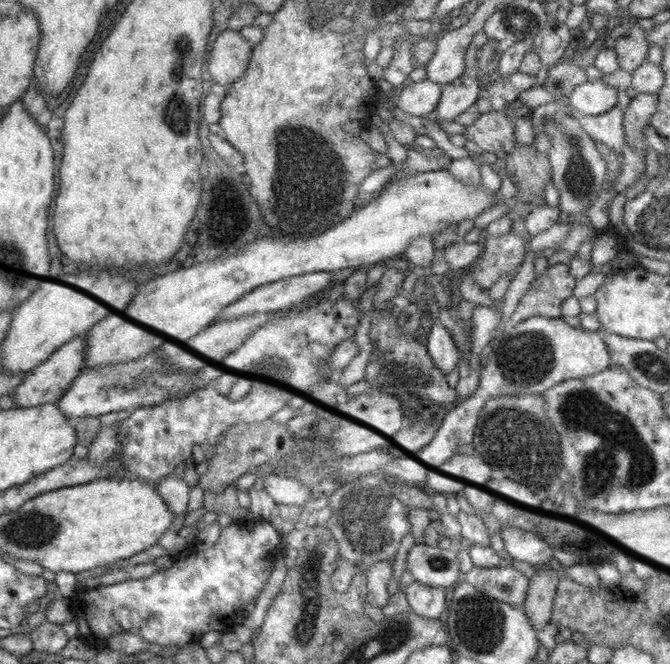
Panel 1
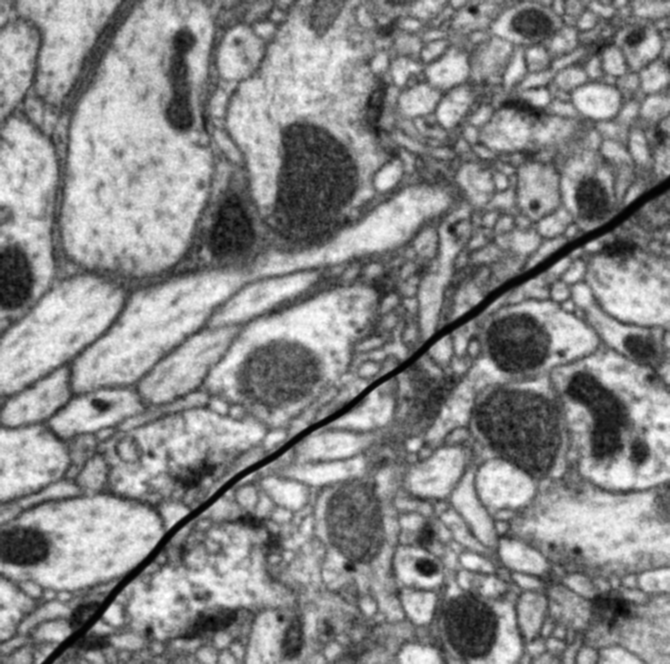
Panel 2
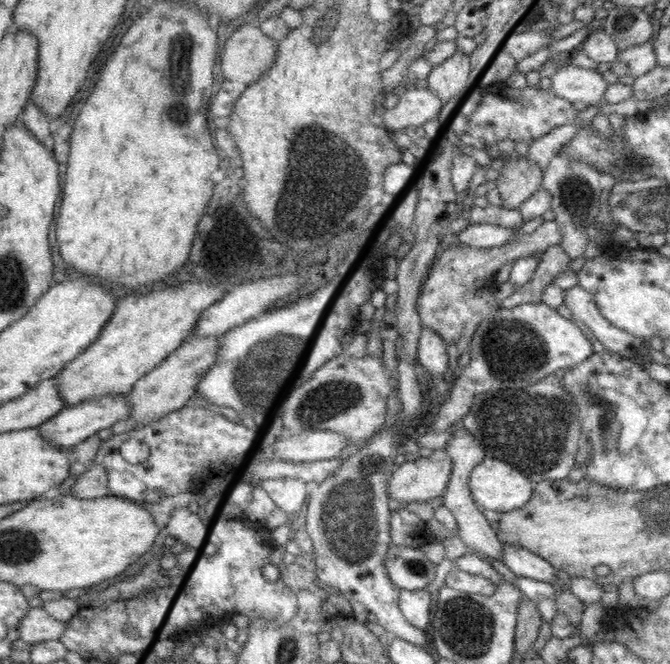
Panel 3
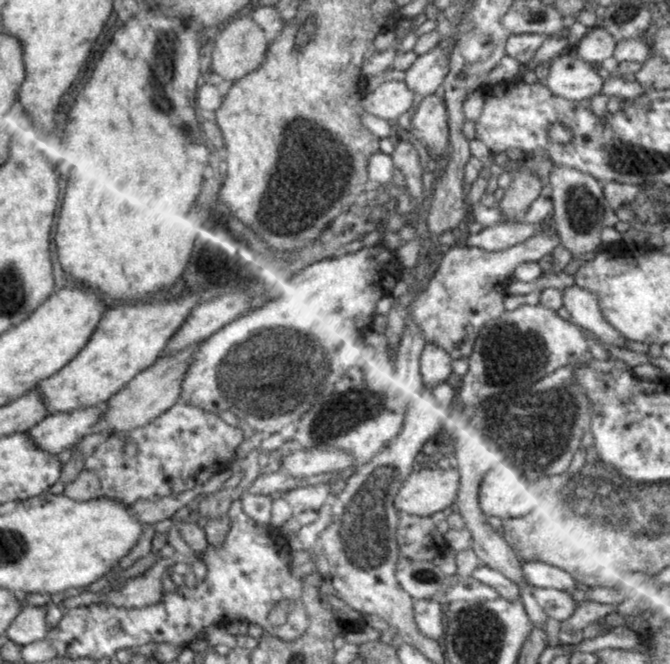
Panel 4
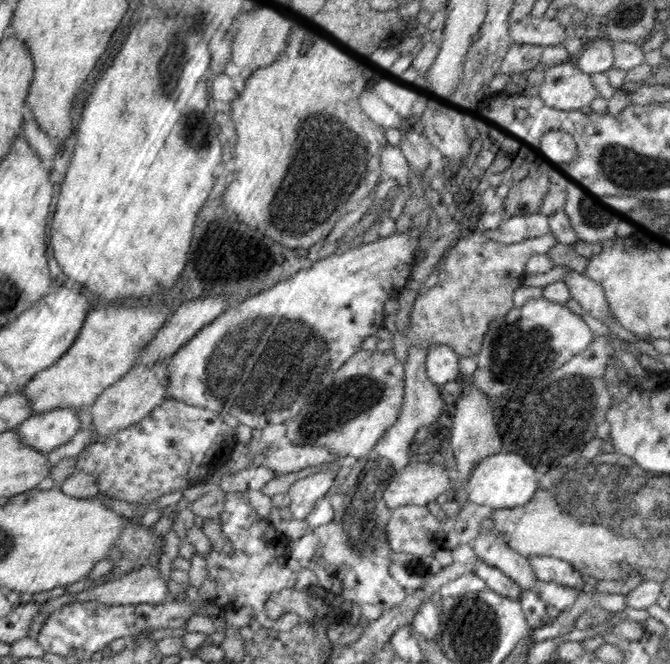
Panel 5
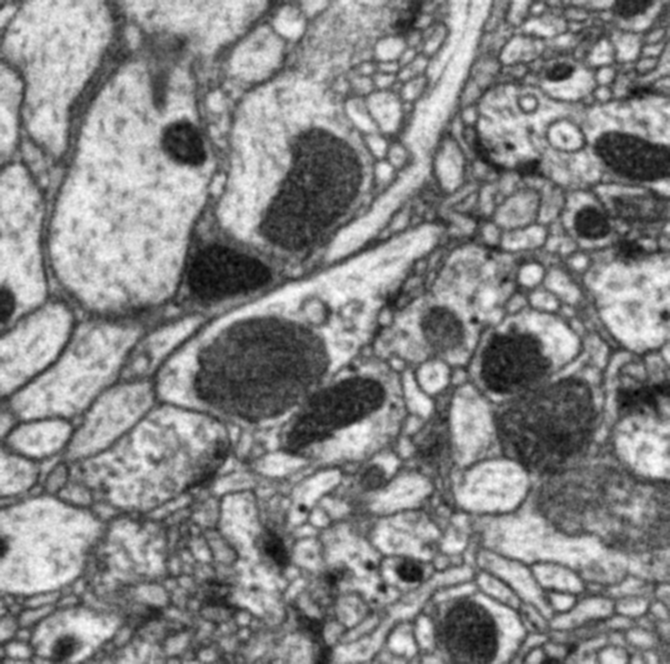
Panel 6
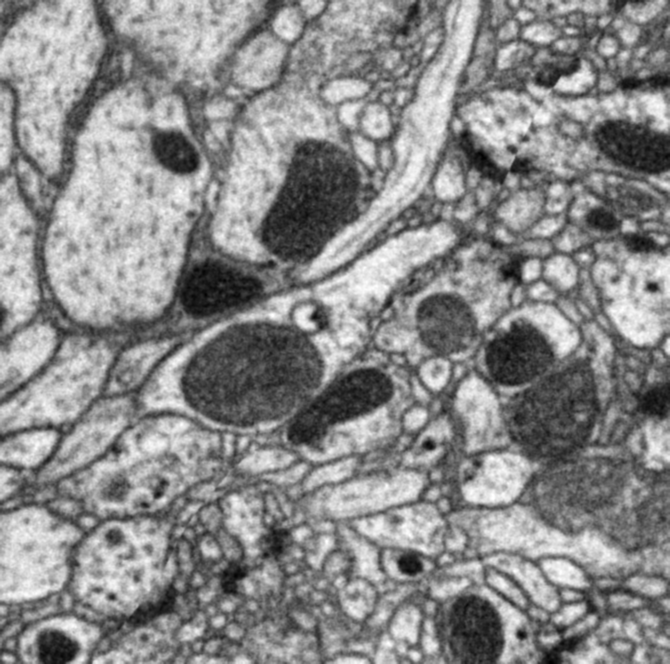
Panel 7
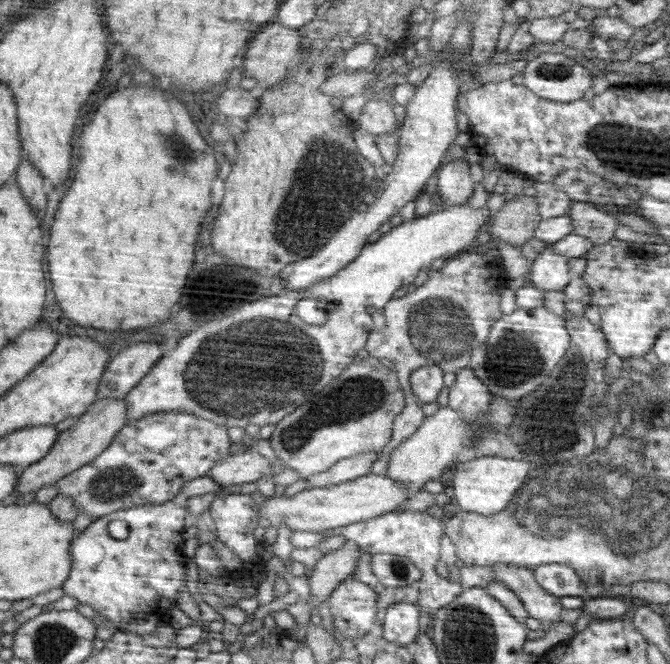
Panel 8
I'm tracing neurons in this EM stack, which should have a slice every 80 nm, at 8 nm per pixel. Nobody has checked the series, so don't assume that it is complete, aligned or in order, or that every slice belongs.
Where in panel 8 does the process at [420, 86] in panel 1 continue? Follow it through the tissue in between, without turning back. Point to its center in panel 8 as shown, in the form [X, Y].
[378, 118]

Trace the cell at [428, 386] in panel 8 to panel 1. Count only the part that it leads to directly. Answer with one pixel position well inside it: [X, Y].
[442, 350]

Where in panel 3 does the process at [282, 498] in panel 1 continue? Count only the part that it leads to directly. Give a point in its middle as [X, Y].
[288, 494]

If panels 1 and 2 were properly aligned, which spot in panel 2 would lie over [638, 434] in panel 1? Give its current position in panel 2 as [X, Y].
[636, 416]

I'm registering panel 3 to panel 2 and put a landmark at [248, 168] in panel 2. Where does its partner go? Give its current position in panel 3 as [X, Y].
[251, 167]

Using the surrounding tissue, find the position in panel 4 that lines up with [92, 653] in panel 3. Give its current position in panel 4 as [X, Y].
[87, 651]

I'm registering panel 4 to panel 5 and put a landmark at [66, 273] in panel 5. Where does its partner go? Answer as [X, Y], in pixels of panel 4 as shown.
[69, 281]

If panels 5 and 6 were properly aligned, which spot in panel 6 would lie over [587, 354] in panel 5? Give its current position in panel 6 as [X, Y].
[581, 364]

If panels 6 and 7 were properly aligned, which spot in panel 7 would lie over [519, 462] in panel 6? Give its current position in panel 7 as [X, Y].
[524, 456]

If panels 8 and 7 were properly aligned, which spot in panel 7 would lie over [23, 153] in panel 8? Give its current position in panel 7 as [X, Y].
[18, 159]

